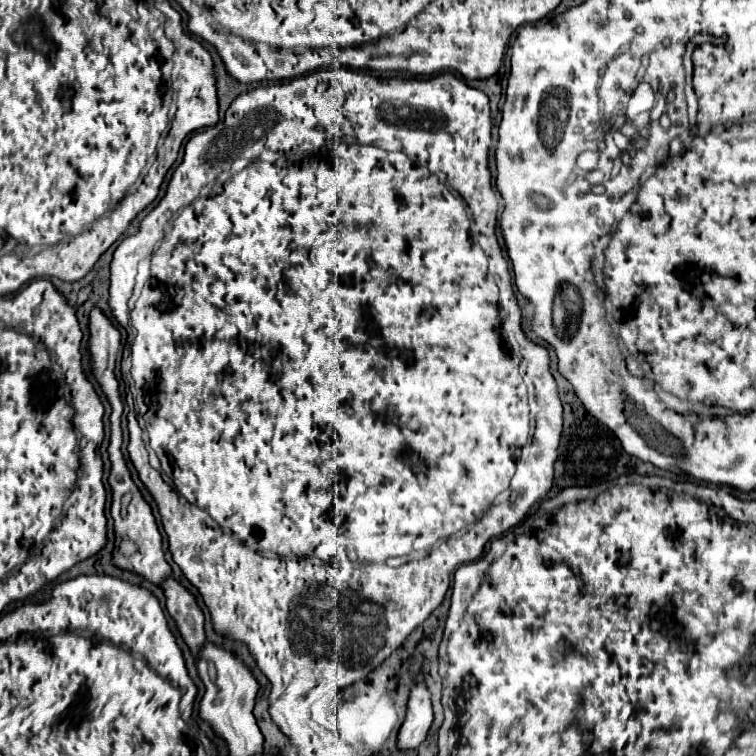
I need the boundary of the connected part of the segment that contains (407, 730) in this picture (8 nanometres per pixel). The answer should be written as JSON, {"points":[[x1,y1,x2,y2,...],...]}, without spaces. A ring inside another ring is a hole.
{"points":[[421,673,417,675,417,685,411,689,409,705,407,705,407,717,399,729,397,737,397,749,399,751,413,751,417,749,431,727,433,721,433,709,431,709,431,693,425,689,421,681]]}

